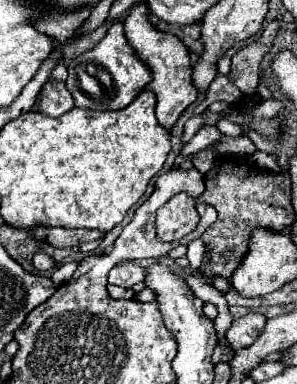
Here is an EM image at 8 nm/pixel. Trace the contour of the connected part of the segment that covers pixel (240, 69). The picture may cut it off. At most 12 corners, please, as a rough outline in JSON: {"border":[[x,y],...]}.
{"border":[[271,20],[263,38],[231,60],[229,80],[245,94],[257,92],[259,62],[281,22]]}

